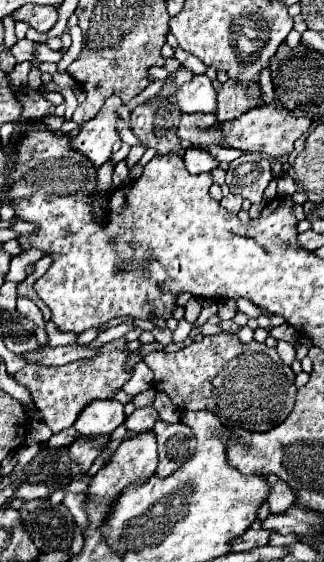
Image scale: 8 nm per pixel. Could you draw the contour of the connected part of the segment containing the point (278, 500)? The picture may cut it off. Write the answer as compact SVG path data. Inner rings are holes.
M268 475L266 481L270 483L270 493L266 497L266 503L270 507L272 513L282 513L288 507L292 507L294 503L294 493L290 491L290 487L286 483L282 483L276 475Z

